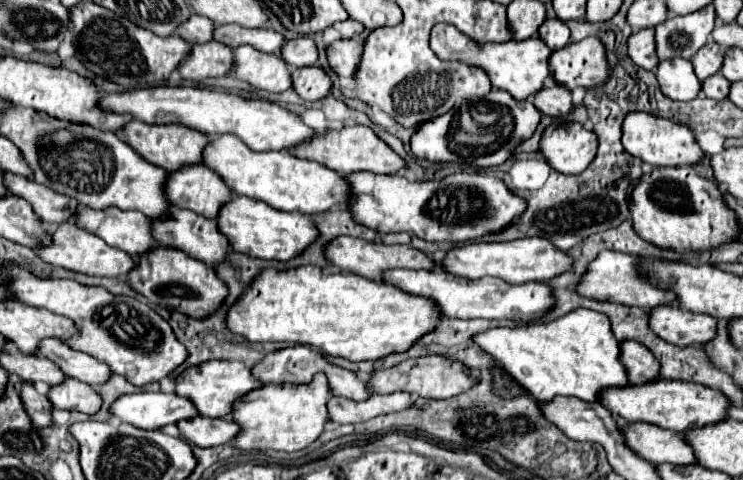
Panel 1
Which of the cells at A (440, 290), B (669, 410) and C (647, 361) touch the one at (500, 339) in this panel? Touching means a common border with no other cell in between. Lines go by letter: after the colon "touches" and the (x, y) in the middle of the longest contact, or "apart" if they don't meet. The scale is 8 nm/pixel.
A: touches (530, 322)
B: touches (611, 387)
C: touches (622, 364)

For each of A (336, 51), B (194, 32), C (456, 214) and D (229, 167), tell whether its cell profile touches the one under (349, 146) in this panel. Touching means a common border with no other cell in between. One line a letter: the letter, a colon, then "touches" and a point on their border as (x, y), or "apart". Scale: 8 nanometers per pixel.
A: apart
B: apart
C: touches (369, 171)
D: touches (316, 162)

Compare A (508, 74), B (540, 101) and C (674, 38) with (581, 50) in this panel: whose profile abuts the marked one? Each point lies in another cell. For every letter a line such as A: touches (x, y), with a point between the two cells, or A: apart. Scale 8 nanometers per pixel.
A: touches (548, 62)
B: touches (563, 86)
C: apart

